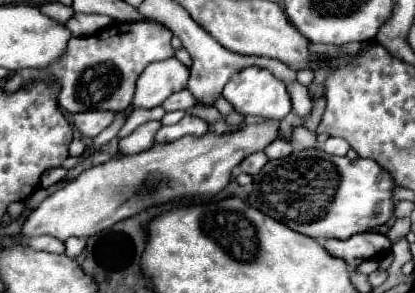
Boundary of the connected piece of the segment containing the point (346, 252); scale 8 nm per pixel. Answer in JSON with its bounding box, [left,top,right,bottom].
[327,232,391,266]

